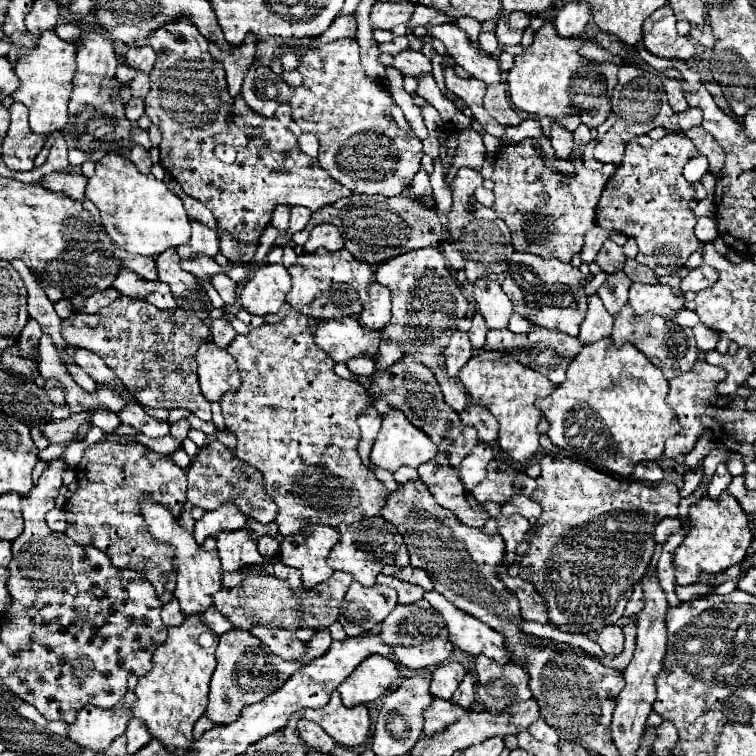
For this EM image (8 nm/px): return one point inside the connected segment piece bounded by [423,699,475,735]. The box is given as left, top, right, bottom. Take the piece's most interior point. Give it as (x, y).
(441, 713)

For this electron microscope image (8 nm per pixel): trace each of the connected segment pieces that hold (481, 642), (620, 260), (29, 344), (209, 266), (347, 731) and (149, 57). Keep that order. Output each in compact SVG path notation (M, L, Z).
M427 591L425 599L443 615L447 629L449 629L449 639L455 647L471 653L471 655L487 655L495 659L497 663L509 663L509 655L505 651L505 637L497 633L495 629L483 625L477 617L471 617L469 613L463 613L451 601L443 599L441 593Z
M605 241L605 245L601 247L601 251L597 253L595 261L599 263L599 267L605 271L605 273L615 273L615 271L621 271L627 257L623 253L623 249L619 245L615 245L613 241Z
M29 319L27 325L23 327L21 335L19 335L19 349L21 349L21 355L29 357L31 355L31 349L39 345L39 337L41 337L41 325L35 321L35 319Z
M199 255L193 261L183 261L181 267L187 269L187 271L191 271L193 275L197 275L201 281L207 281L207 283L213 279L213 275L221 273L221 265L215 263L215 259L203 257L203 255Z
M339 693L331 695L331 701L321 709L305 709L305 719L319 723L339 745L355 747L361 745L371 729L371 717L367 705L345 707Z
M143 45L143 47L131 47L125 55L125 61L145 73L151 71L151 67L155 65L157 57L155 57L155 51L149 49L149 45Z

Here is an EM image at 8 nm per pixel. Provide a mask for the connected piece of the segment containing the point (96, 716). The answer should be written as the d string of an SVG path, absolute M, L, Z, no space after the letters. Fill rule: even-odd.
M125 703L113 709L95 709L95 705L85 705L77 713L77 721L69 725L69 739L81 747L103 751L115 737L123 735L127 721L129 709Z

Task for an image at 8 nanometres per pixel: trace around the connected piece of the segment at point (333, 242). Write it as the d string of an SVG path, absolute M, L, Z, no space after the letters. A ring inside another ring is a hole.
M321 223L315 227L315 245L313 243L305 243L305 251L311 253L319 247L325 247L329 251L339 251L343 249L343 239L341 239L341 233L337 231L335 225L329 225L329 223Z

